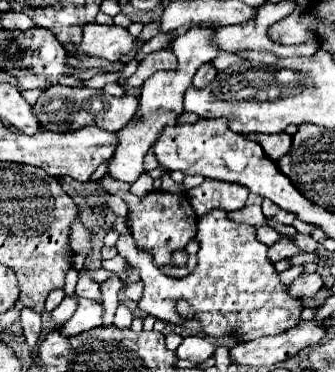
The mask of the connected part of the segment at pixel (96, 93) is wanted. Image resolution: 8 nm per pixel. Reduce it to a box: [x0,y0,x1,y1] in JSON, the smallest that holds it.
[32,85,138,133]

